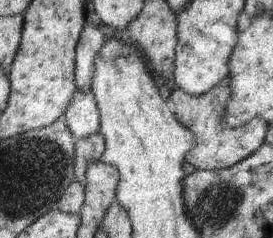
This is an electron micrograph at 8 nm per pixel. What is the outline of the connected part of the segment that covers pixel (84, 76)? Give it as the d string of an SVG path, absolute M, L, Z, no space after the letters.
M85 22L79 40L76 44L74 77L77 86L81 89L90 89L90 80L95 67L95 57L104 41L104 34L93 24Z

